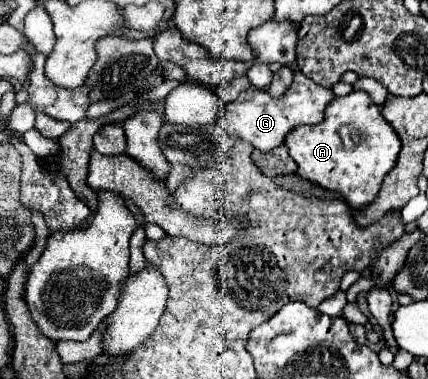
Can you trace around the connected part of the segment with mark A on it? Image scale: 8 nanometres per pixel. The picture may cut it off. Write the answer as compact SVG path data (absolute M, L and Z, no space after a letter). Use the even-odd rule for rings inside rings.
M351 91L349 95L335 97L327 105L321 123L293 129L287 135L285 145L297 163L297 175L327 191L341 193L353 209L367 207L377 197L383 177L393 169L401 149L399 135L387 125L381 109L371 103L365 91ZM353 130L361 131L358 143L351 137Z

